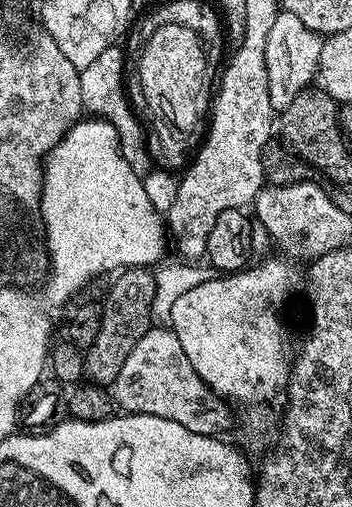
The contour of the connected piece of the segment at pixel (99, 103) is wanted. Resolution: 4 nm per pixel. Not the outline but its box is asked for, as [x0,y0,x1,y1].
[80,45,152,177]

